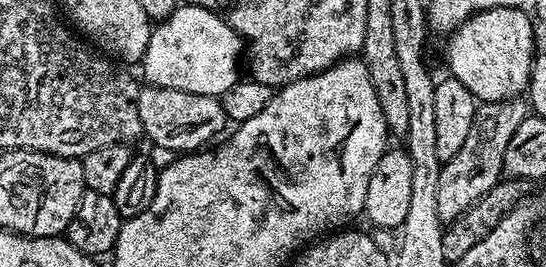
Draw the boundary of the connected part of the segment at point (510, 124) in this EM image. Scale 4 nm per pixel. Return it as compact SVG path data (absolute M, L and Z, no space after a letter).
M524 100L486 101L478 104L475 119L471 119L471 131L467 131L467 139L463 147L455 151L450 161L444 162L439 175L439 195L437 211L442 223L459 219L467 207L471 207L491 187L502 180L505 173L503 155L507 155L507 143L511 143L511 135L519 128L519 123L527 116L527 105Z

